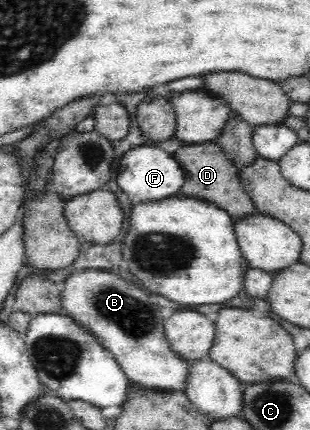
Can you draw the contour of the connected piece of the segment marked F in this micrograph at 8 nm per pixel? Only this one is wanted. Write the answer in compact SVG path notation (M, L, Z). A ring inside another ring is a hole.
M146 143L126 151L118 167L120 169L116 175L116 183L133 205L142 201L164 200L177 193L184 183L184 171L174 154L169 154L166 150L154 145L148 146Z

